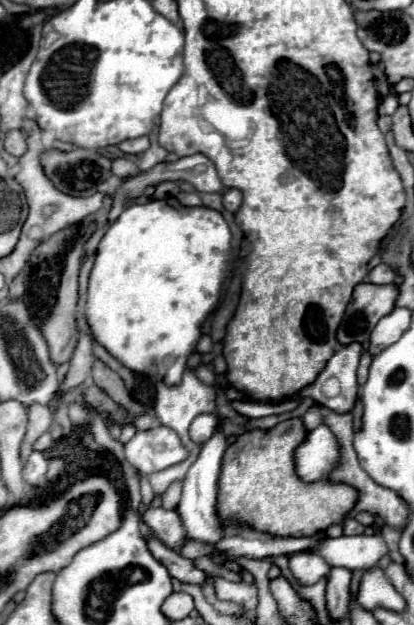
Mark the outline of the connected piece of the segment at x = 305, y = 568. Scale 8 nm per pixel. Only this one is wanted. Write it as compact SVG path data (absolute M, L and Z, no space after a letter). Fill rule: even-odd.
M305 552L290 556L289 566L301 584L313 584L321 578L326 578L331 570L321 556L305 554Z

